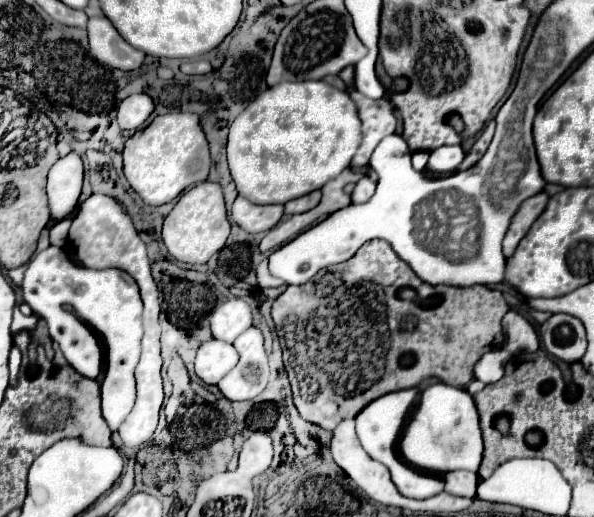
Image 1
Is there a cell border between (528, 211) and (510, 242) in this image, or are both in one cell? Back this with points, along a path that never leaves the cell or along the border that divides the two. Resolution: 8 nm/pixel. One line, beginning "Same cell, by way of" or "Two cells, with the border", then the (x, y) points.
Same cell, by way of (519, 228)

